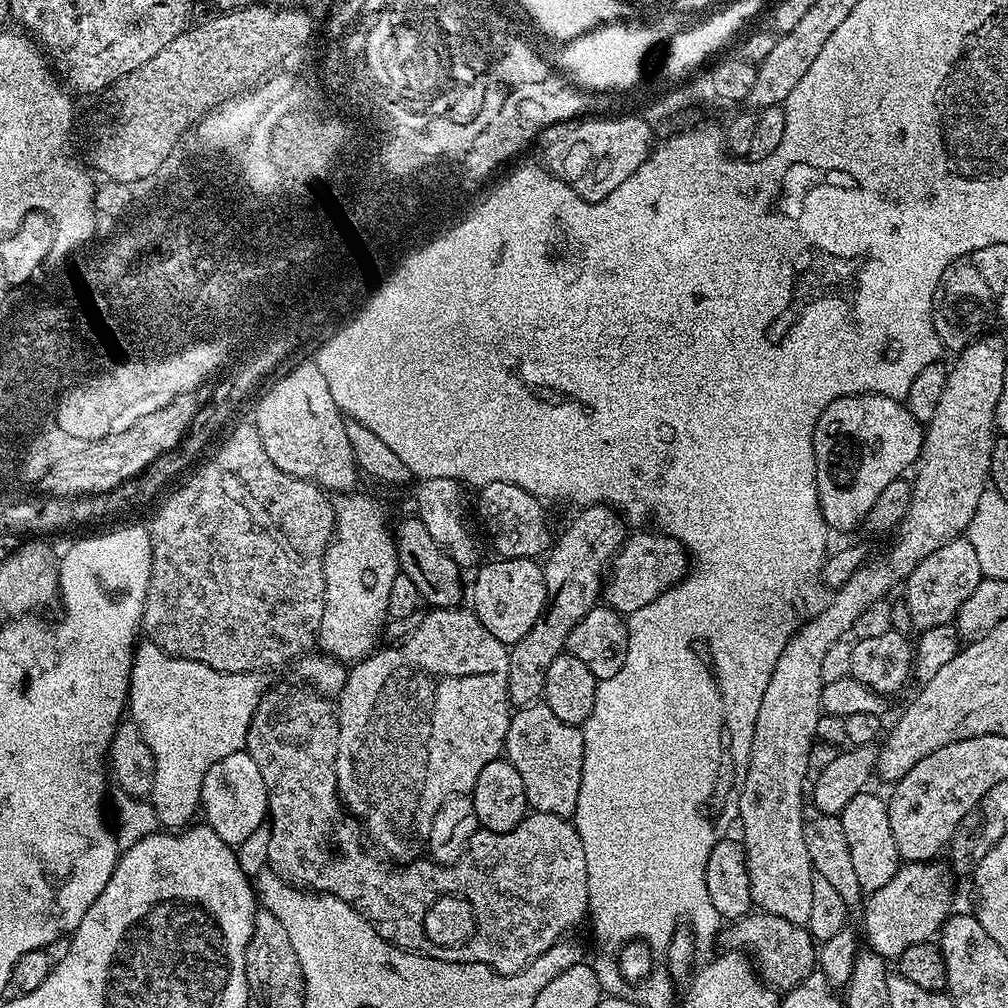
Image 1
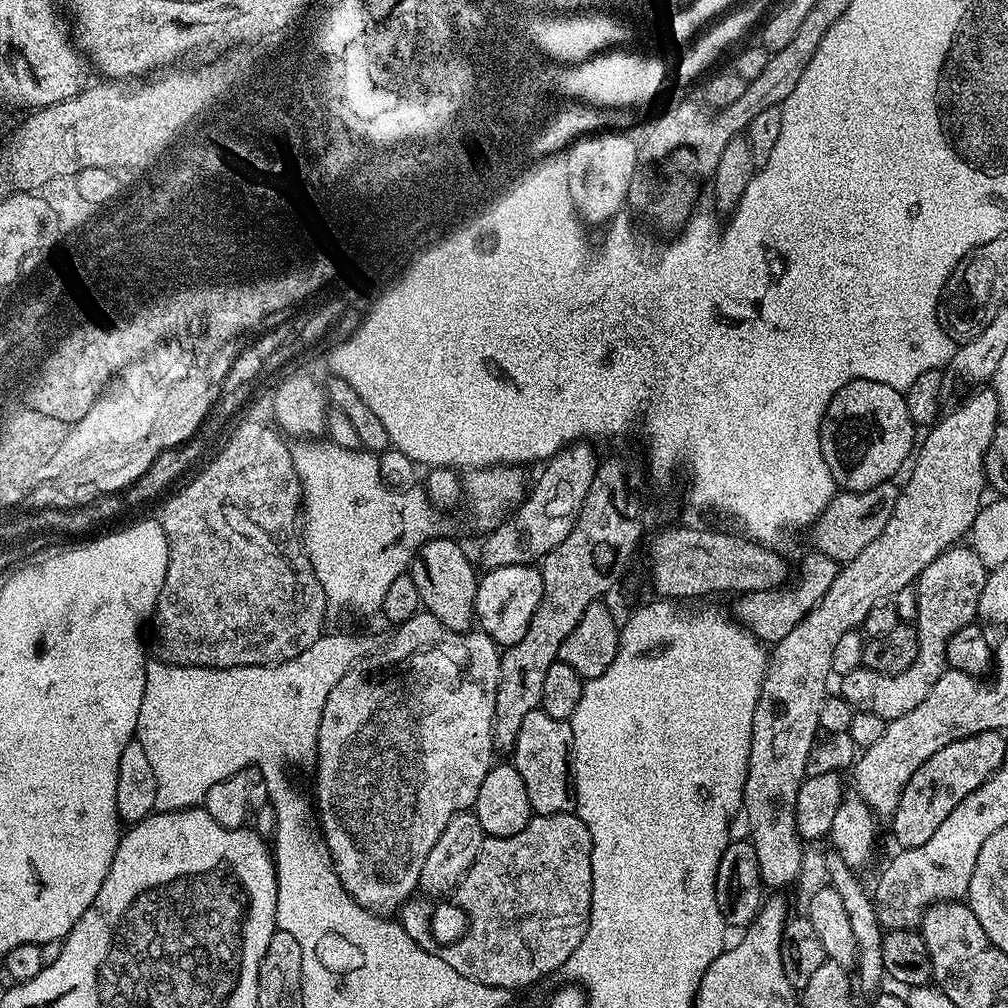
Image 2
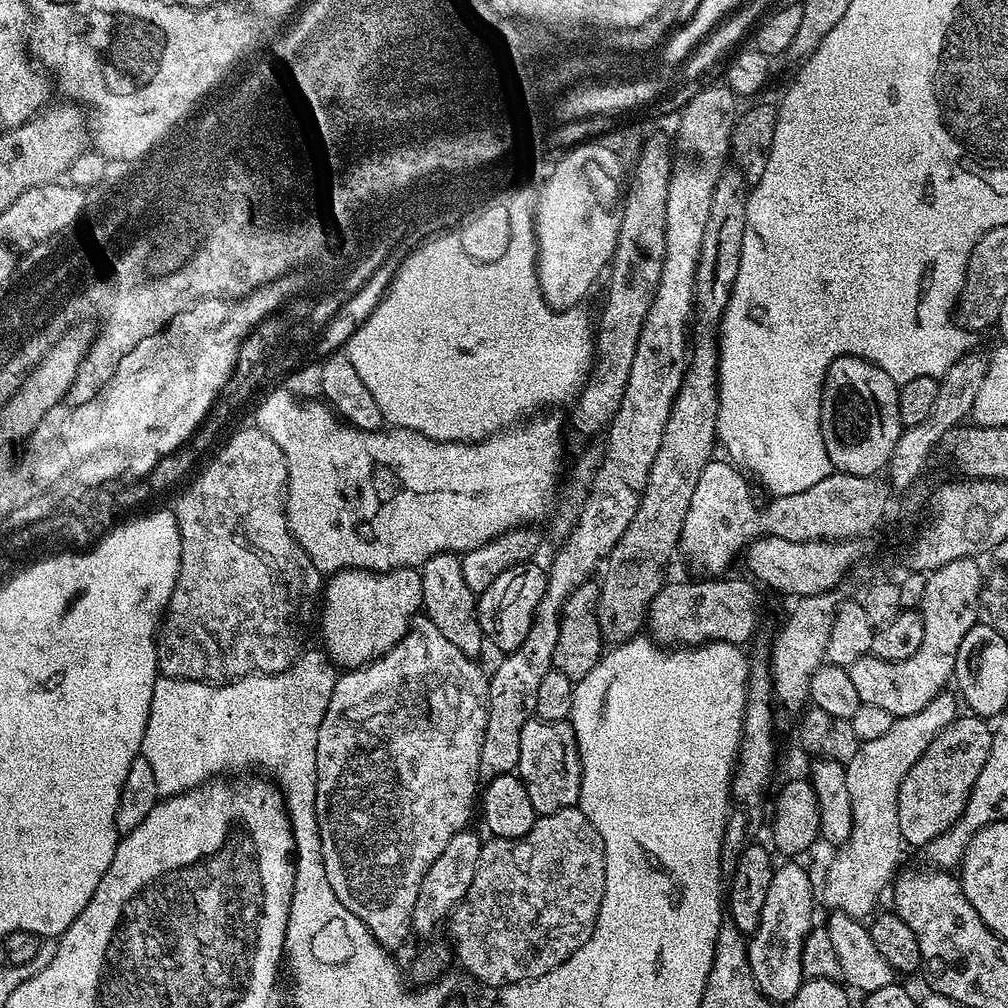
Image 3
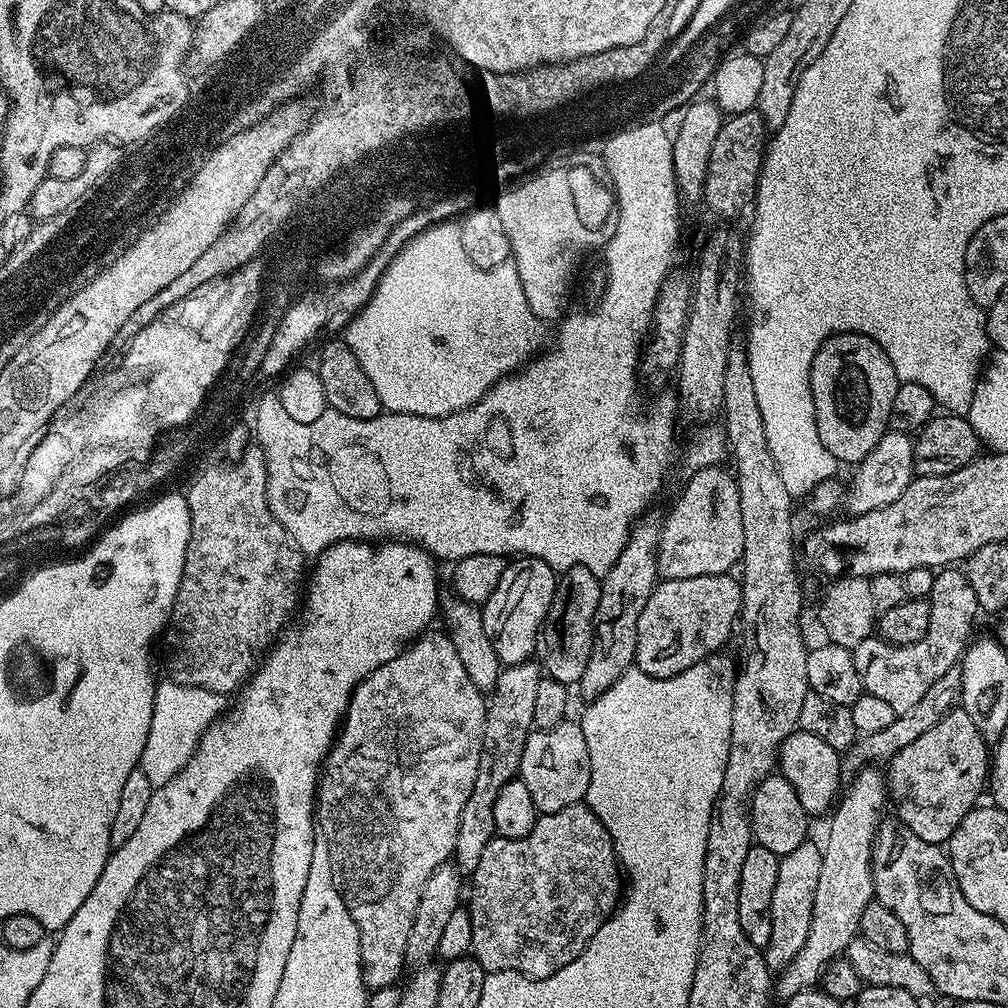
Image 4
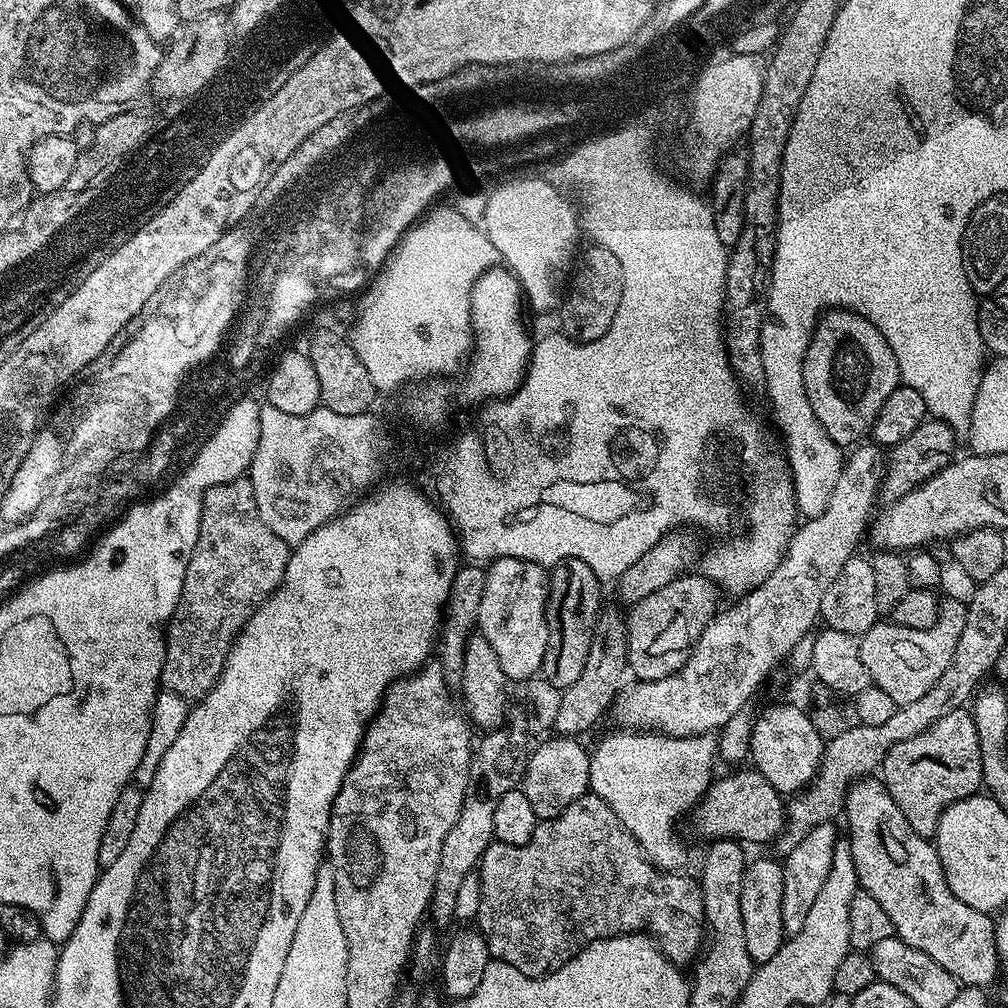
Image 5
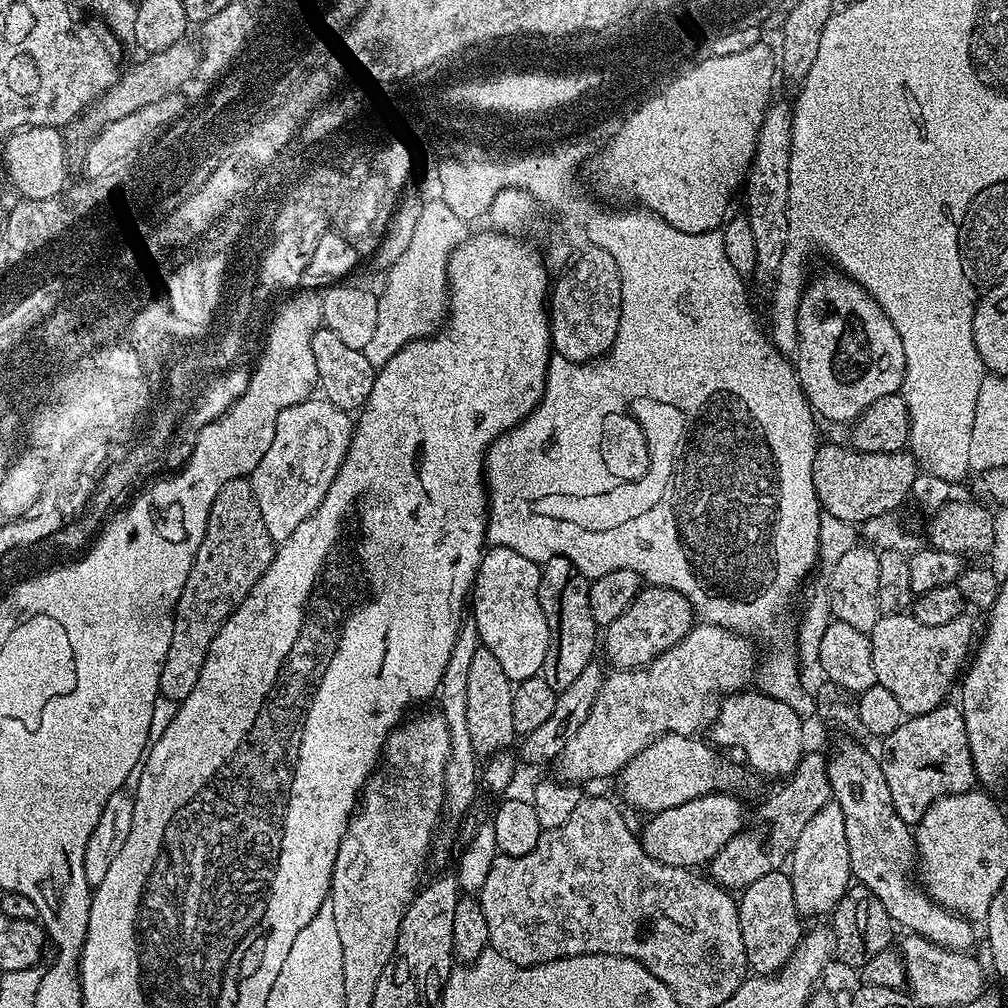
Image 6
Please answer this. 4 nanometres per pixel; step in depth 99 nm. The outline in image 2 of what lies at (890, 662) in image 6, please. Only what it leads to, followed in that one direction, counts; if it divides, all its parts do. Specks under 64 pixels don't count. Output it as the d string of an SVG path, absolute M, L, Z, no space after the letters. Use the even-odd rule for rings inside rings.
M953 546L938 554L938 558L934 558L934 562L930 562L930 566L926 566L926 570L922 570L922 574L914 582L918 598L918 614L914 621L918 634L918 658L914 658L909 668L901 672L875 672L863 666L850 670L850 674L839 677L839 696L855 711L878 714L878 718L882 718L885 722L902 718L902 714L910 714L910 710L914 710L914 706L918 706L918 702L922 702L922 698L930 694L934 682L938 682L938 678L942 678L942 674L948 668L946 646L950 638L954 638L958 630L962 630L977 619L978 598L982 598L982 586L986 586L989 571L971 546Z

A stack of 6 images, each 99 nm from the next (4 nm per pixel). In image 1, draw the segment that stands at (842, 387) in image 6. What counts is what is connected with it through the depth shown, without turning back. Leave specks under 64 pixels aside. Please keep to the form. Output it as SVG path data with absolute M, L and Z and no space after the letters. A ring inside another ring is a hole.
M863 392L861 396L843 396L826 410L818 418L812 435L812 453L816 463L816 489L818 490L818 502L820 513L829 529L844 532L864 522L877 501L878 496L885 490L890 482L903 477L915 465L920 457L922 442L924 441L925 425L919 424L907 407L901 401L894 398L880 396L876 392Z

